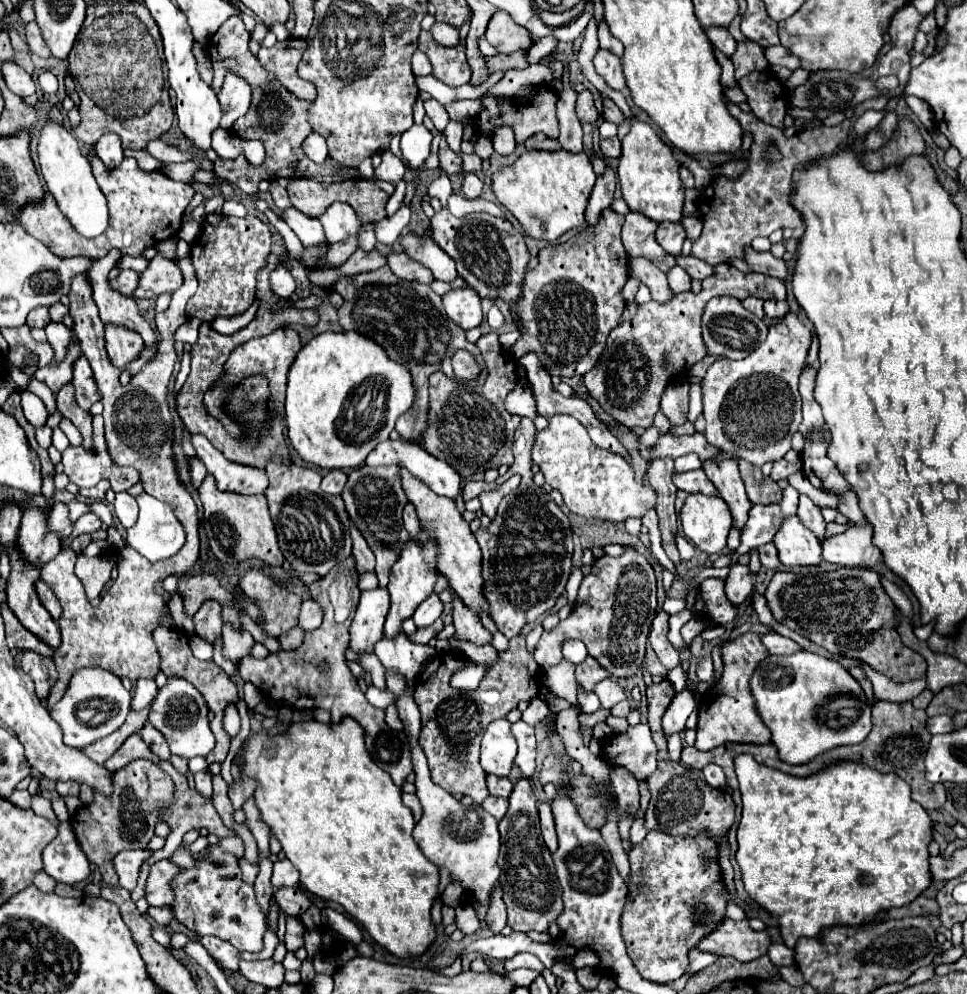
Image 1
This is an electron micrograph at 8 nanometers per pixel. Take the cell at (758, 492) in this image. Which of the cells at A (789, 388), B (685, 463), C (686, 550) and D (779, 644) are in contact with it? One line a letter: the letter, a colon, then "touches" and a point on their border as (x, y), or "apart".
A: touches (749, 462)
B: apart
C: apart
D: apart

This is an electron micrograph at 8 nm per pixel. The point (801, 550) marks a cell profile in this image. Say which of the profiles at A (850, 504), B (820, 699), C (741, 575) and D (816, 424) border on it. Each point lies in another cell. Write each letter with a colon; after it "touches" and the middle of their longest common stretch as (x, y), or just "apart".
A: apart
B: apart
C: apart
D: apart

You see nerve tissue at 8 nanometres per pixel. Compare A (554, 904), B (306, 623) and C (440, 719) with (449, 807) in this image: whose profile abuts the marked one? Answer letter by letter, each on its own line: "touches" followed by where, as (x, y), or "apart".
A: touches (498, 853)
B: apart
C: touches (424, 751)

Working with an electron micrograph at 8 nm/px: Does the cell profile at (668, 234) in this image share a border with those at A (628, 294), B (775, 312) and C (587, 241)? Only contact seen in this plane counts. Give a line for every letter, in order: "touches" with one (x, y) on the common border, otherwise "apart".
A: apart
B: apart
C: apart

